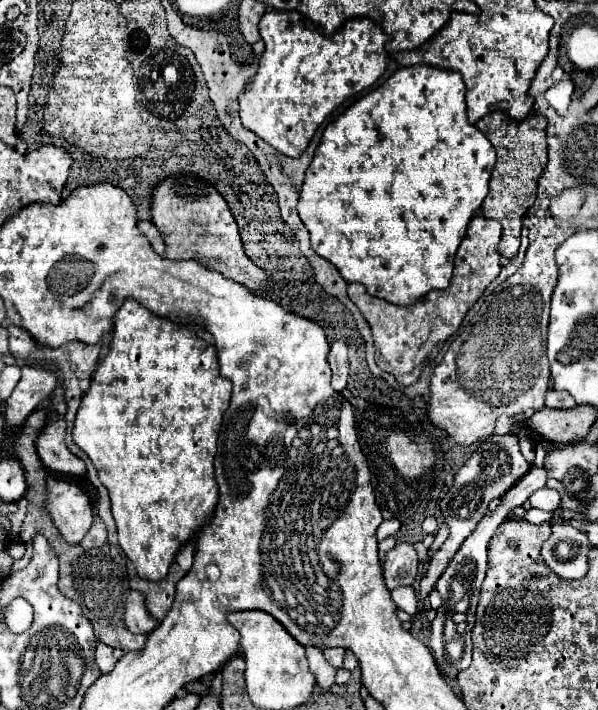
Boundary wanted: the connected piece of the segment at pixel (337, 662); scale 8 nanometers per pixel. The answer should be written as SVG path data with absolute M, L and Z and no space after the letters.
M325 648L325 650L323 650L323 656L325 656L335 668L341 668L341 666L343 666L345 650L343 650L343 648Z

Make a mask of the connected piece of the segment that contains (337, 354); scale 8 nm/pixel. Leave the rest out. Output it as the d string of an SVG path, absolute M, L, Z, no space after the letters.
M335 340L331 344L331 352L327 356L327 362L333 370L333 388L343 390L347 386L347 374L349 374L349 360L347 360L347 344L343 340Z

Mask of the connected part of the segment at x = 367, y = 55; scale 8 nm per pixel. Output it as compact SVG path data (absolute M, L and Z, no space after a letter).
M267 10L259 22L259 34L265 42L265 52L259 62L259 70L251 84L239 96L239 114L247 130L265 138L273 148L285 156L299 156L307 148L309 140L321 126L321 122L349 96L369 88L385 72L385 42L387 34L381 26L369 18L351 18L331 36L323 36L313 28L313 22L295 10Z

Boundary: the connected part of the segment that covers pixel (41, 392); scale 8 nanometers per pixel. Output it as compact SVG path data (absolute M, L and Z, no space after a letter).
M25 366L19 384L15 386L5 406L7 432L15 432L25 422L25 418L39 406L39 402L49 398L55 386L57 386L55 372L49 372L45 368Z

